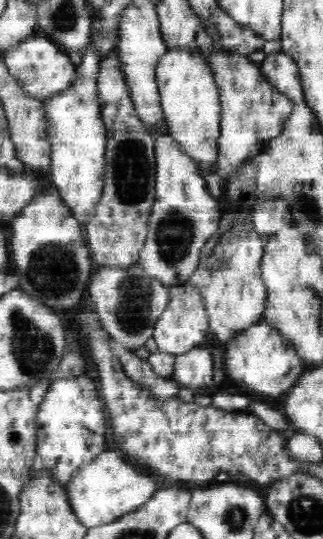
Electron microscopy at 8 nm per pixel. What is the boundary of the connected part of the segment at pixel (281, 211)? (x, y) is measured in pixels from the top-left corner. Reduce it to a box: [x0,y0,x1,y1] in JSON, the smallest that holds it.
[253,201,294,238]

